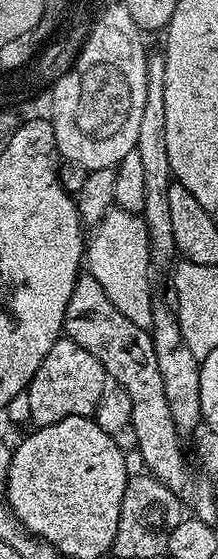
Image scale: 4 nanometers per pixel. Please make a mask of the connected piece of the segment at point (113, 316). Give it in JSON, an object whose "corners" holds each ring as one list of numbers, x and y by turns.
{"corners":[[89,272,78,275,78,283,72,288,72,296,68,300,62,328,65,337,80,344,80,348,92,352,92,356,100,360,107,374,111,370,160,370,151,331,128,320,127,316,112,304,104,288]]}

